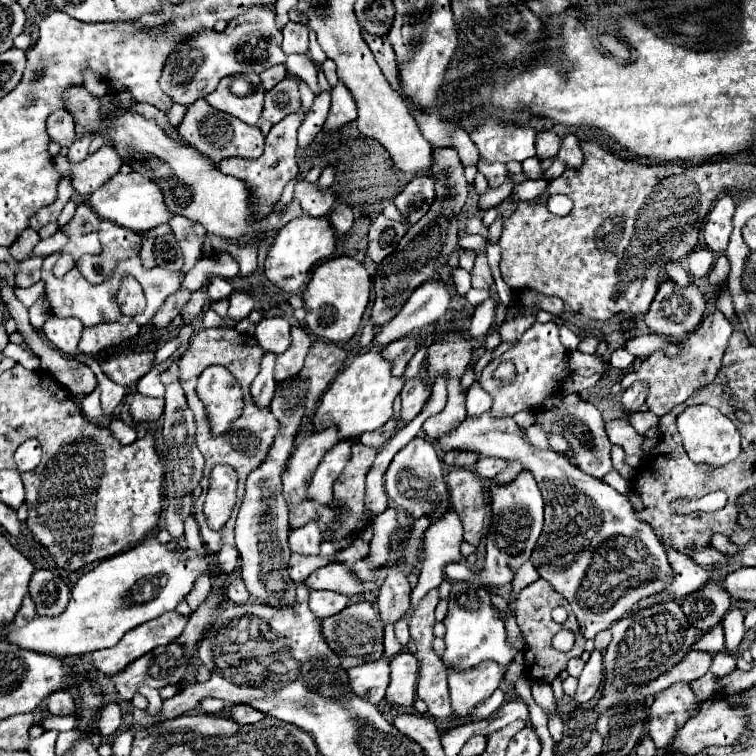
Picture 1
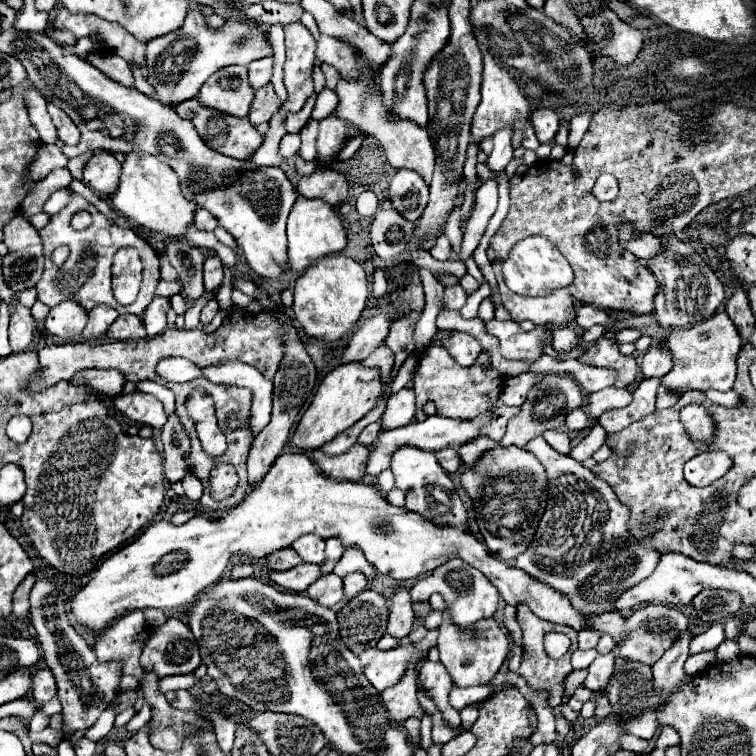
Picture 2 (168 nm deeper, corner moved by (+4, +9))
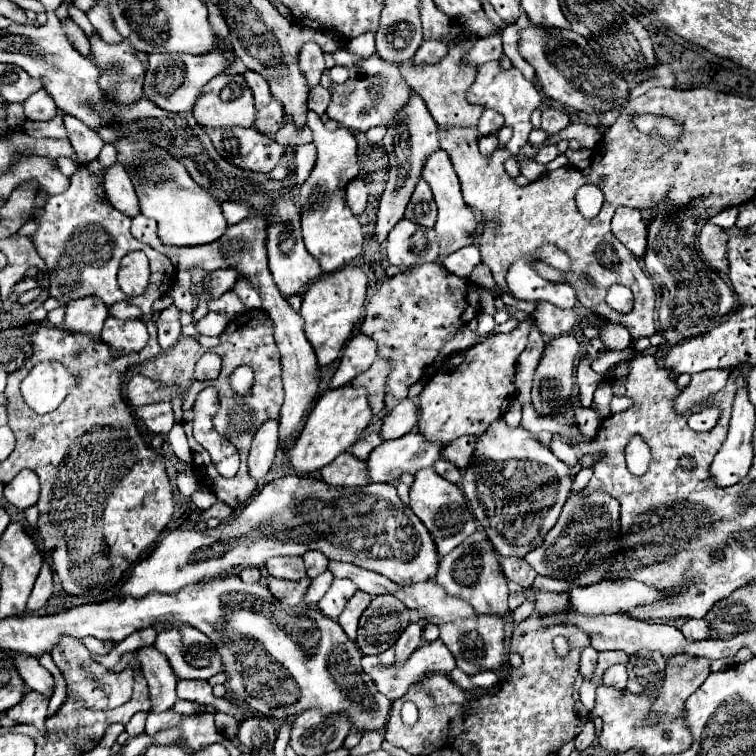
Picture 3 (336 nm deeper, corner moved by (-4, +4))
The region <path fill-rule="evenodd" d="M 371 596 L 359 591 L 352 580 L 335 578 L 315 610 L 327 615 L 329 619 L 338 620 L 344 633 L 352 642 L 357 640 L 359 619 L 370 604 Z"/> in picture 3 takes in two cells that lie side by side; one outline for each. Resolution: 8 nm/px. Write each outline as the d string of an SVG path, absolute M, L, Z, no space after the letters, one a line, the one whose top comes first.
M335 578L315 610L327 615L329 619L338 620L339 615L358 591L358 586L352 580Z
M358 591L338 617L340 627L352 642L357 640L359 619L368 604L370 604L370 600L371 596L368 596L368 593Z

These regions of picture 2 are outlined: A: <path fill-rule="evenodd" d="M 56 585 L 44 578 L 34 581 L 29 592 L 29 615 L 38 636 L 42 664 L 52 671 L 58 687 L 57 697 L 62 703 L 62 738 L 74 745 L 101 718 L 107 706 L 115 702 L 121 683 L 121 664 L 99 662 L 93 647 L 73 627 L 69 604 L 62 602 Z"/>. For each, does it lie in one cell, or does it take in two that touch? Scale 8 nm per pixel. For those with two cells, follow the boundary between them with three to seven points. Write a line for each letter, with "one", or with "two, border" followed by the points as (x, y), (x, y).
A: one

